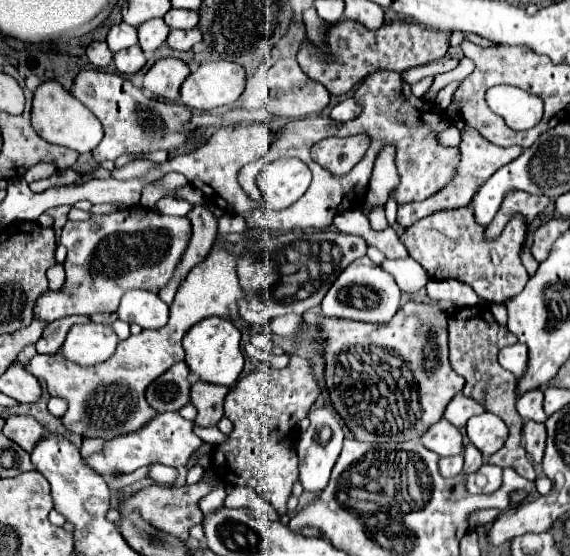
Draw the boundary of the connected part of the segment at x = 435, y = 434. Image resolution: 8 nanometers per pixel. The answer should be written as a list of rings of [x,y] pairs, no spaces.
[[[441,419],[431,425],[429,431],[421,437],[421,443],[441,457],[459,455],[463,451],[463,435],[447,419]]]

